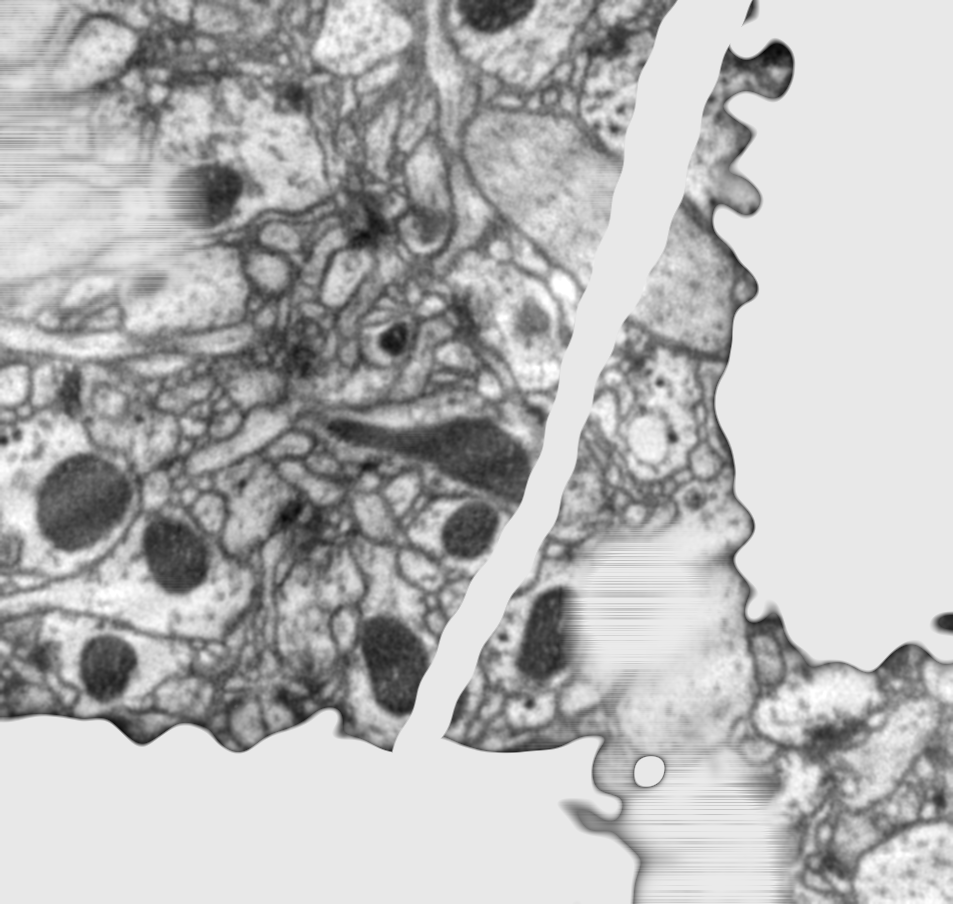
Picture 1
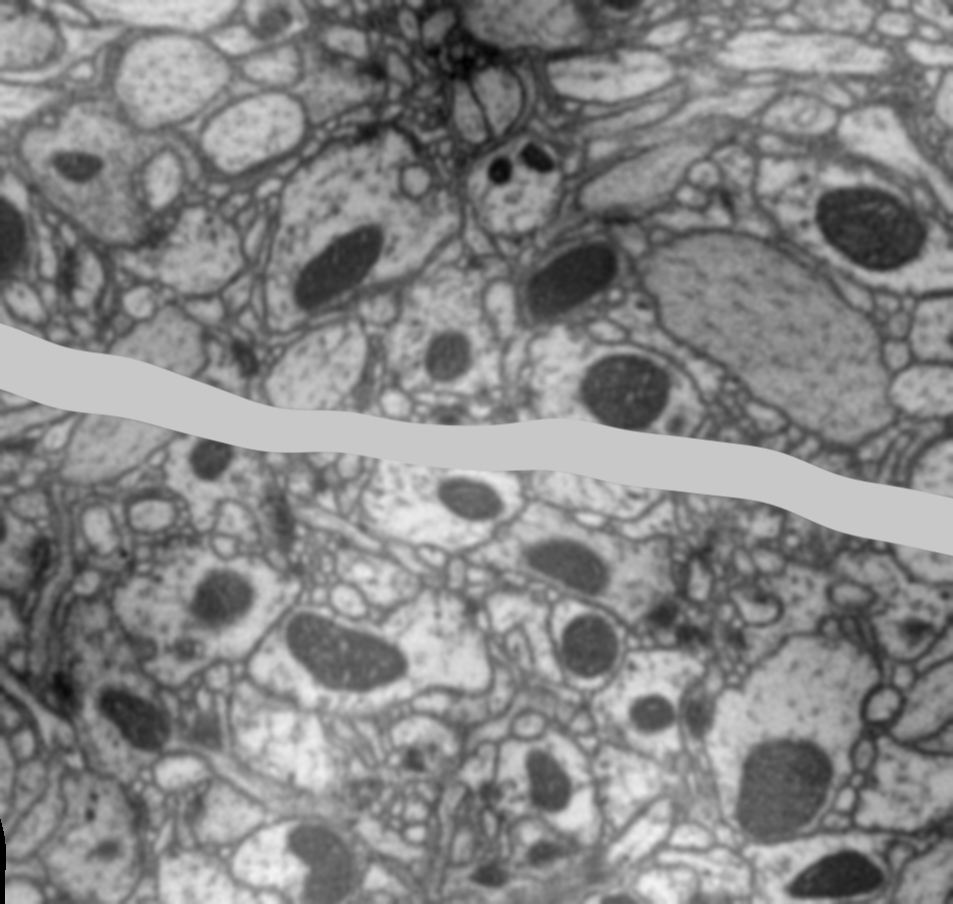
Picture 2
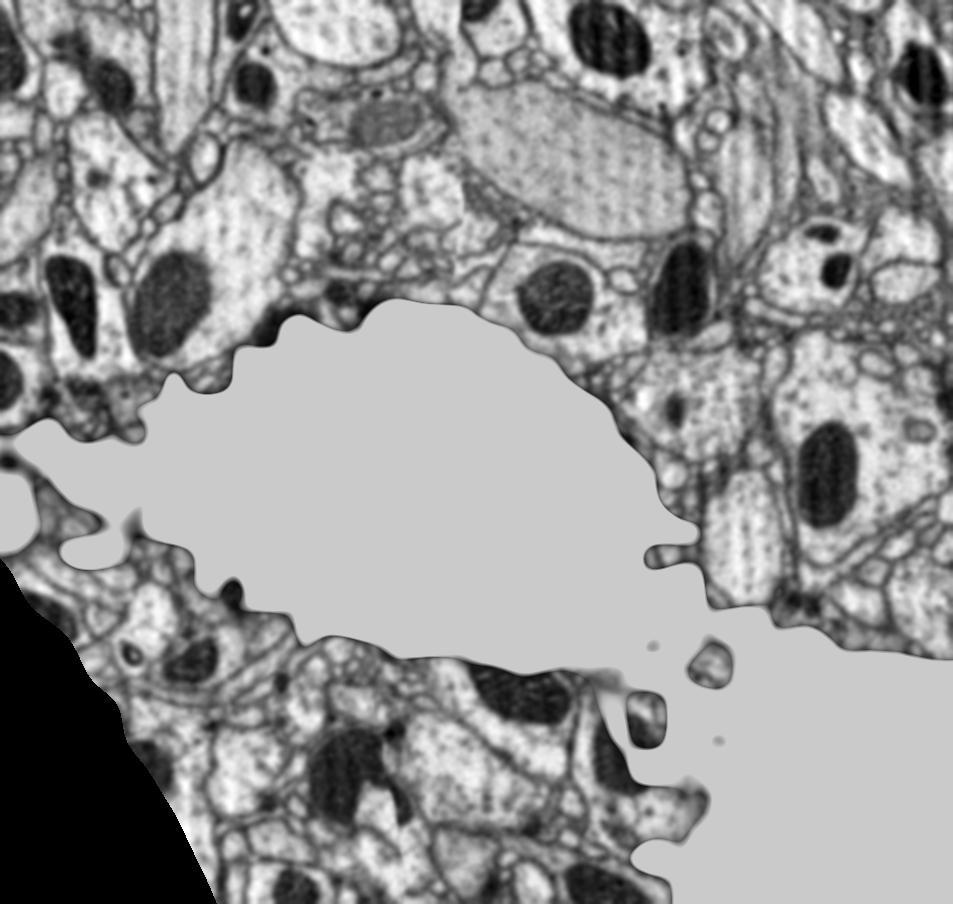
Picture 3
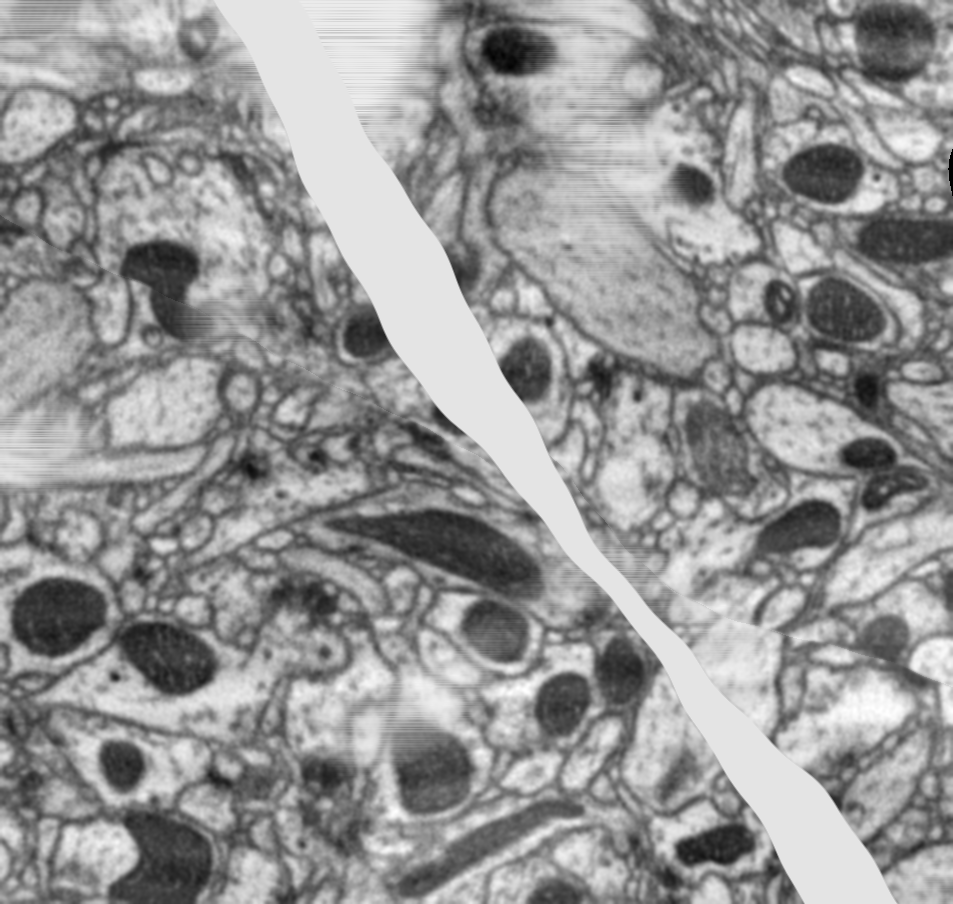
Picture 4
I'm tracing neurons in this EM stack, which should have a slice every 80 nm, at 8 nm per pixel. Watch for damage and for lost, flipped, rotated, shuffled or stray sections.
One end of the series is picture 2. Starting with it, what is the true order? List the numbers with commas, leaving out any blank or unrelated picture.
2, 3, 4, 1

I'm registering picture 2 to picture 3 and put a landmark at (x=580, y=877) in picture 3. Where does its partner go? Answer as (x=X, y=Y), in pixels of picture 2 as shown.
(x=153, y=728)

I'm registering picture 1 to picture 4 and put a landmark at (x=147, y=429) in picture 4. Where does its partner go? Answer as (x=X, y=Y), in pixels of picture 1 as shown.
(x=175, y=310)

